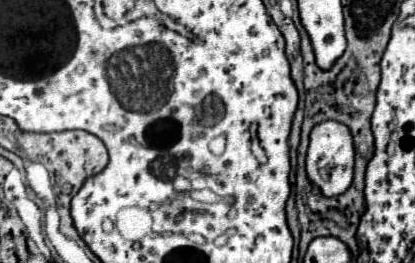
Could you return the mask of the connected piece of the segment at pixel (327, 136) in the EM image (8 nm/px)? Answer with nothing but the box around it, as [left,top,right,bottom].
[306,120,354,197]

